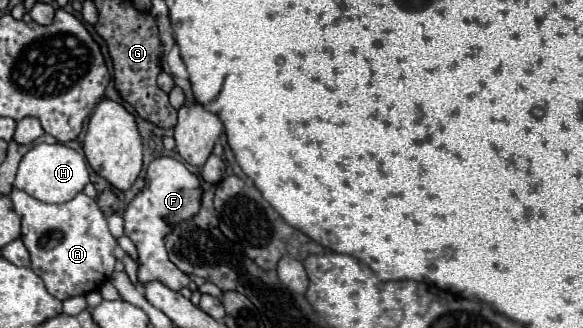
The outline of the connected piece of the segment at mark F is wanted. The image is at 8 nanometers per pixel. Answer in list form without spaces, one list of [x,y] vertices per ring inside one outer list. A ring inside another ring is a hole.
[[[162,156],[154,158],[146,170],[146,184],[140,194],[132,198],[128,208],[122,212],[124,234],[136,244],[138,250],[138,286],[146,286],[152,280],[162,282],[174,292],[180,292],[190,284],[190,276],[184,274],[174,262],[170,262],[166,252],[166,236],[172,234],[176,222],[188,222],[194,218],[202,204],[202,186],[196,174],[192,174],[180,160]]]

